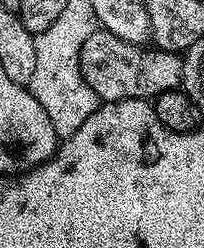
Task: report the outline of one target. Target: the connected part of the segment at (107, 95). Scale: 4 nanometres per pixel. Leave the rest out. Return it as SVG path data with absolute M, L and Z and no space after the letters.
M104 29L93 33L80 53L82 75L102 102L129 99L147 101L165 91L176 90L183 81L183 63L178 52L131 44Z

